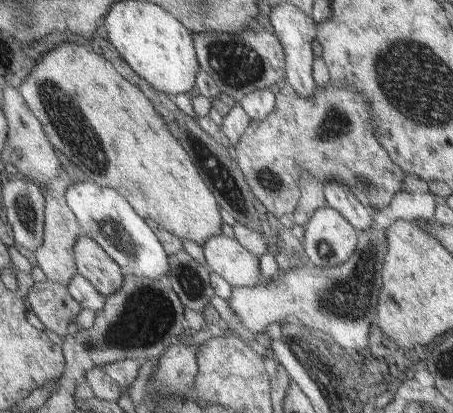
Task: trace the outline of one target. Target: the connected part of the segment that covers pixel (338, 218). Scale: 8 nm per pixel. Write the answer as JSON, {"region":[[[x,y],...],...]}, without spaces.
{"region":[[[322,207],[305,227],[303,246],[308,260],[321,268],[341,266],[355,252],[357,234],[337,210]]]}

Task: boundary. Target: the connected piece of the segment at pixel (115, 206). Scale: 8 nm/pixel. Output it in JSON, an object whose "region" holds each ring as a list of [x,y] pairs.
{"region":[[[87,179],[71,184],[65,196],[69,208],[80,222],[81,233],[91,236],[120,265],[124,275],[167,279],[171,272],[167,250],[159,242],[149,222],[141,218],[115,188]]]}

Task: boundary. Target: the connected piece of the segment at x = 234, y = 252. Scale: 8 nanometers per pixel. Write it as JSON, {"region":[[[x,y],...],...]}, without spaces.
{"region":[[[213,236],[203,246],[210,271],[223,276],[232,286],[253,287],[261,282],[259,256],[249,252],[236,237]]]}

